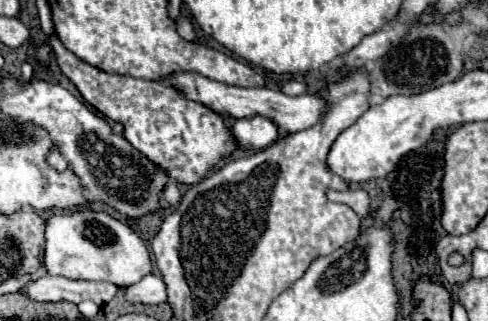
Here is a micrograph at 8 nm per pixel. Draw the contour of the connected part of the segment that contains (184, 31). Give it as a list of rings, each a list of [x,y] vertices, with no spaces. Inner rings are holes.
[[[180,17],[176,21],[176,27],[178,27],[178,35],[184,39],[184,41],[194,41],[194,29],[192,29],[192,23],[184,17]]]

